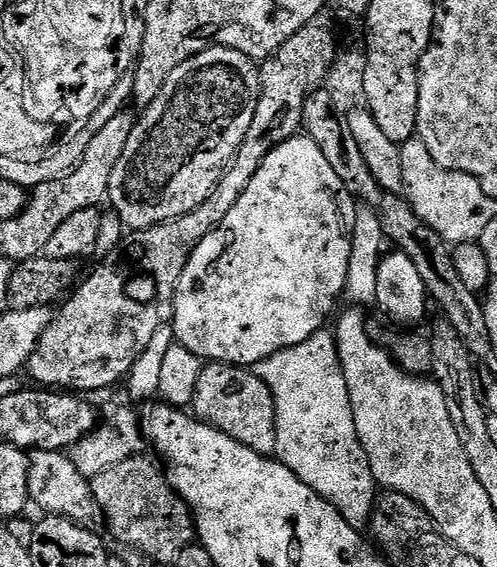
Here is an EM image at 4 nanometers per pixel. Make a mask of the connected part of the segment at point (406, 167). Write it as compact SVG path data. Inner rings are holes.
M413 136L411 139L401 143L399 149L401 170L403 172L402 190L407 203L417 214L419 220L432 226L442 236L443 241L447 243L459 244L474 241L476 238L474 230L476 228L472 228L472 230L460 228L458 226L460 222L456 222L456 226L454 226L454 218L458 220L462 216L468 216L476 208L478 202L472 202L472 198L478 194L478 190L476 190L477 183L463 172L444 169L441 165L435 163L432 156L428 154L424 142L417 136ZM446 218L448 218L448 222L446 222ZM446 224L450 224L450 226L446 226Z

